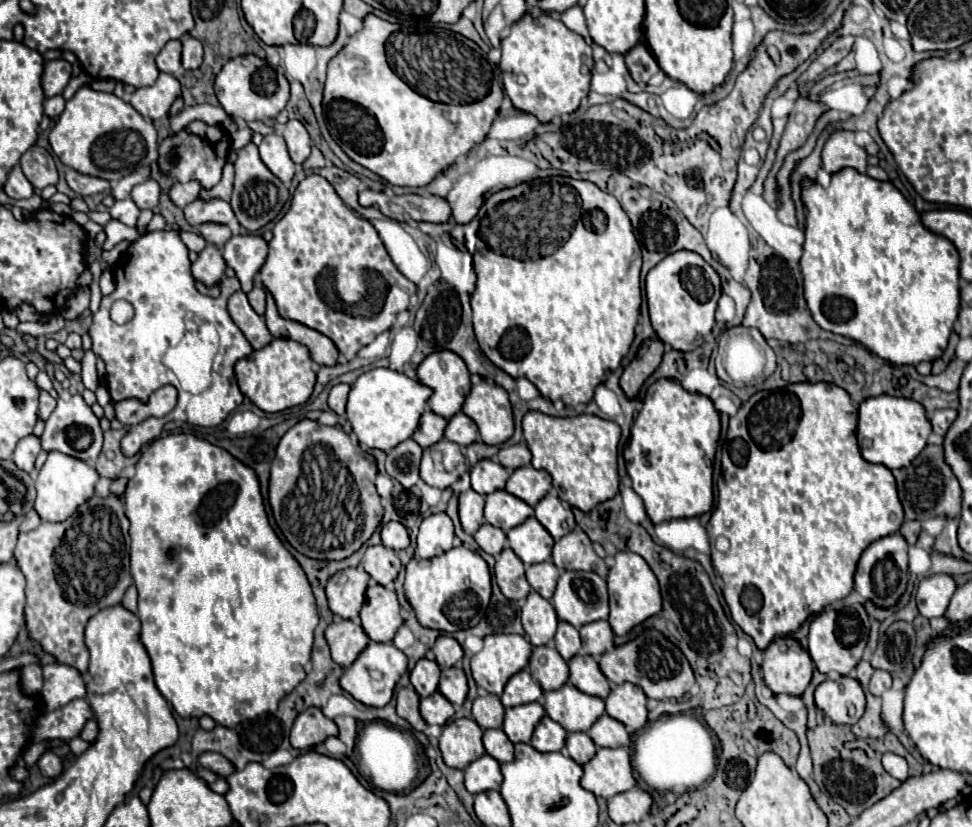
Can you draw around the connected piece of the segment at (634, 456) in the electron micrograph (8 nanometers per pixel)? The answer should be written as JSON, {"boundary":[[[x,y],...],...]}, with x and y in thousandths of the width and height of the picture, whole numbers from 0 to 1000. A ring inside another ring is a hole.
{"boundary":[[[679,457],[667,467],[660,496],[656,498],[648,532],[642,542],[644,568],[650,578],[652,595],[660,602],[665,622],[673,634],[691,629],[691,626],[712,626],[728,619],[733,614],[733,554],[737,547],[737,534],[741,527],[741,505],[733,484],[724,476],[712,476],[700,467],[695,459]]]}

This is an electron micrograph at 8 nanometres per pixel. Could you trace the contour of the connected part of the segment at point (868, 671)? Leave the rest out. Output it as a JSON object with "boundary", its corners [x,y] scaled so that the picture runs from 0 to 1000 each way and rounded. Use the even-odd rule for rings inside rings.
{"boundary":[[[885,798],[883,805],[881,805],[881,813],[883,813],[883,825],[885,825],[885,827],[889,830],[889,834],[891,834],[891,832],[893,832],[893,822],[895,822],[899,808],[895,805],[893,798]]]}

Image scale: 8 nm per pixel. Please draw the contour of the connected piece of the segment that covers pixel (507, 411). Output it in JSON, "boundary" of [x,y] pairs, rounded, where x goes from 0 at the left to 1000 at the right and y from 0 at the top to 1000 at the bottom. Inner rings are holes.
{"boundary":[[[494,462],[486,467],[475,498],[481,501],[494,520],[500,537],[519,537],[529,525],[529,505],[523,476],[516,467]]]}

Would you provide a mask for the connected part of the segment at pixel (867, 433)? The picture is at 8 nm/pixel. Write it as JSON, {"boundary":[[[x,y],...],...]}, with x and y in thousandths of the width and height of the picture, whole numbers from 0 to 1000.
{"boundary":[[[905,476],[901,481],[891,481],[885,489],[885,505],[883,505],[883,537],[885,547],[893,559],[909,561],[912,566],[928,566],[951,544],[955,527],[959,525],[959,515],[953,505],[951,491],[936,481],[922,481],[914,476]]]}

